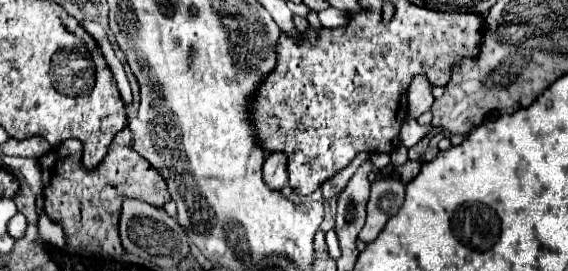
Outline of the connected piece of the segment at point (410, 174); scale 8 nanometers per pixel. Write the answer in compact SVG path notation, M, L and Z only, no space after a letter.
M406 162L404 166L400 166L400 172L402 172L400 180L404 180L404 182L412 180L420 172L420 166L422 166L422 162Z

